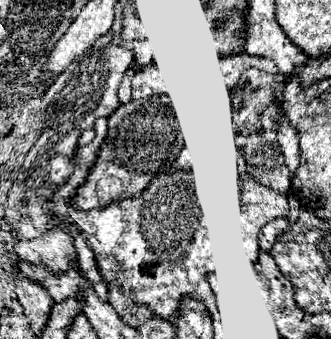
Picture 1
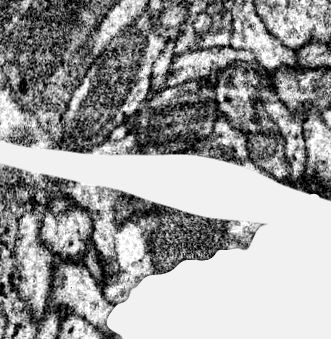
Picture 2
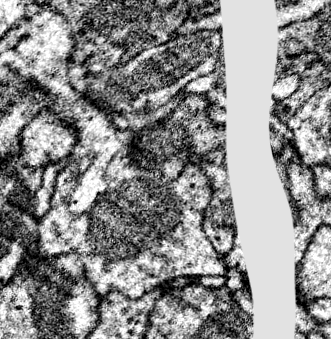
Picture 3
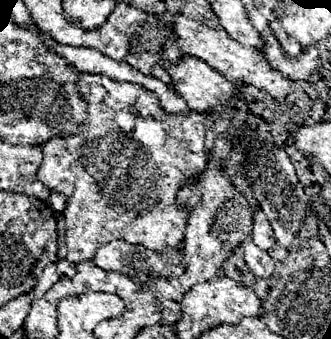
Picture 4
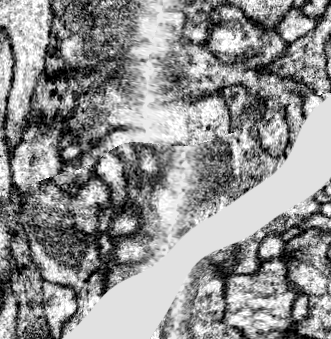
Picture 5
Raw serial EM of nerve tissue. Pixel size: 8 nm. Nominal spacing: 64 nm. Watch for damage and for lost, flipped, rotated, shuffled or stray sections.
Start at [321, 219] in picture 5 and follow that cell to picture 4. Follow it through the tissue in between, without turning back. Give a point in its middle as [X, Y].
[48, 277]

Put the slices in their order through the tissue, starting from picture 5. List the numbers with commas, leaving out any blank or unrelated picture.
5, 4, 3, 2, 1

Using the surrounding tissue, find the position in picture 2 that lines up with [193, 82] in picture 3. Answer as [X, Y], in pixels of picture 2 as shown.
[158, 55]

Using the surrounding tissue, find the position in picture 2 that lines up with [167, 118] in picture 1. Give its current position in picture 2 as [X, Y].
[201, 98]

